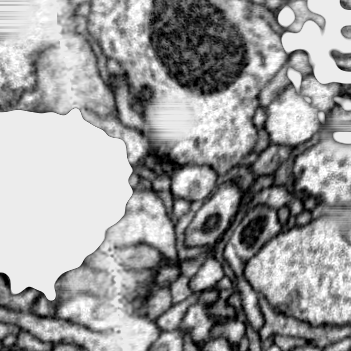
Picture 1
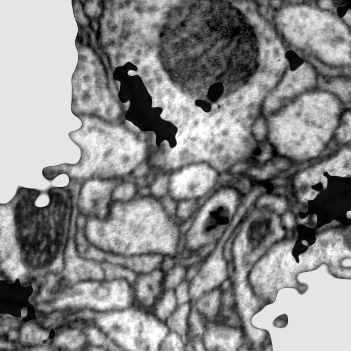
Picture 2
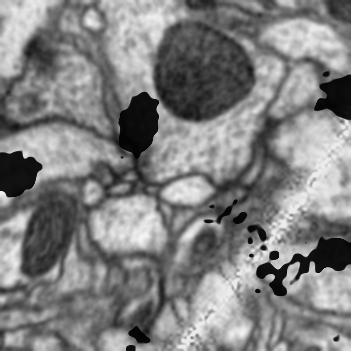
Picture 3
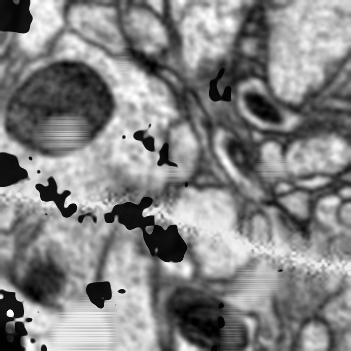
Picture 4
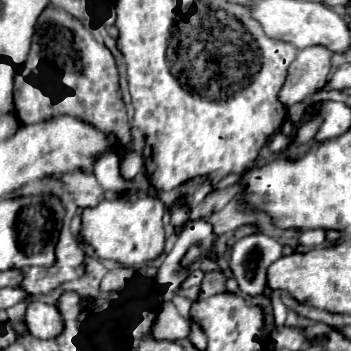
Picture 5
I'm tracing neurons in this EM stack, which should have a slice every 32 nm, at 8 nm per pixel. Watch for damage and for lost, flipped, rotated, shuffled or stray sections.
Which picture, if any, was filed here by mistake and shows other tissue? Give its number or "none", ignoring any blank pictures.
none

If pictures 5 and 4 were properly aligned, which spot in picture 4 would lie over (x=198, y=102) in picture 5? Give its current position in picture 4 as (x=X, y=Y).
(x=104, y=131)

